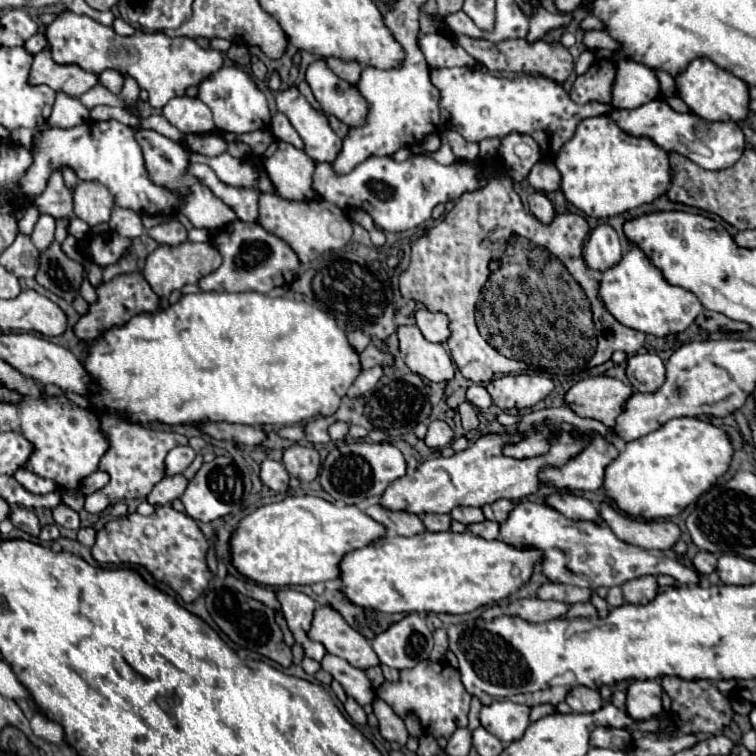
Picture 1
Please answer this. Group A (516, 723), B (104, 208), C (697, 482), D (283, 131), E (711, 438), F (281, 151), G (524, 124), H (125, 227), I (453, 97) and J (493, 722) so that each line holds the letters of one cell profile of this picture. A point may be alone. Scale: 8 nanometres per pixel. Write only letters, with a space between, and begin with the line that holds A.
A J
B
C E
D
F
G I
H

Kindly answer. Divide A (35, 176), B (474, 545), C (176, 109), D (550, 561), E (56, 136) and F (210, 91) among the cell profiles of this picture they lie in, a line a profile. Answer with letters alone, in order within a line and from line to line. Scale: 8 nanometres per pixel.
A E
B
C
D
F

